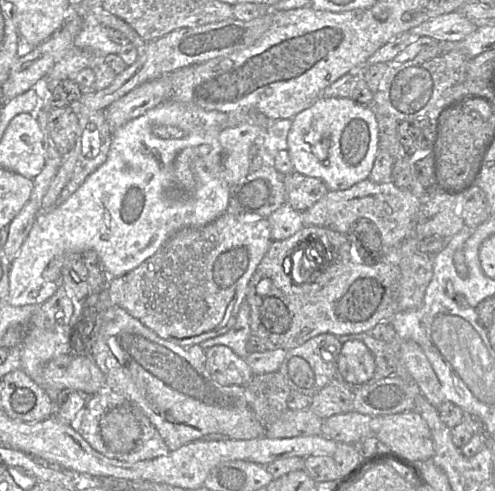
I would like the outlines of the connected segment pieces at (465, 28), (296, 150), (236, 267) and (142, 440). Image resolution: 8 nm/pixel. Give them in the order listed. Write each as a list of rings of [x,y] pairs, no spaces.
[[[458,11],[438,15],[408,30],[416,37],[431,37],[437,41],[459,42],[477,27]]]
[[[320,97],[292,119],[287,137],[294,171],[322,180],[328,191],[345,190],[369,177],[379,148],[376,115],[351,98]]]
[[[224,212],[205,226],[178,231],[140,266],[123,276],[110,278],[106,295],[108,305],[126,310],[165,340],[181,346],[199,345],[226,333],[235,325],[240,306],[246,299],[250,279],[272,242],[267,218],[245,221]]]
[[[103,389],[97,394],[89,396],[86,405],[77,413],[70,426],[78,432],[94,450],[110,459],[135,463],[167,456],[170,453],[169,448],[160,436],[159,432],[151,424],[150,420],[141,411],[141,409],[125,396],[110,389]]]

